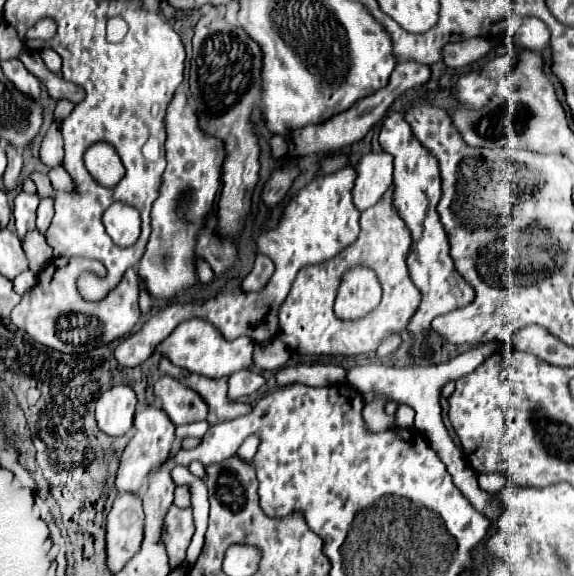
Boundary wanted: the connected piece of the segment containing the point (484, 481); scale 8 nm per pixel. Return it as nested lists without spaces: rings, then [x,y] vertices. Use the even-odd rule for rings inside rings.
[[[480,474],[478,476],[478,484],[484,492],[500,492],[500,488],[504,486],[506,476],[504,474]]]

